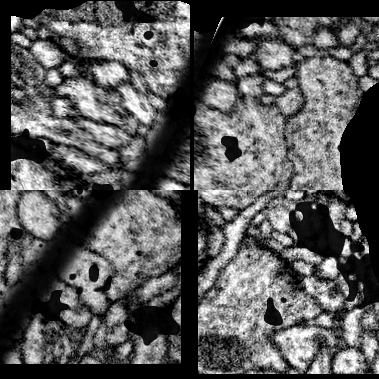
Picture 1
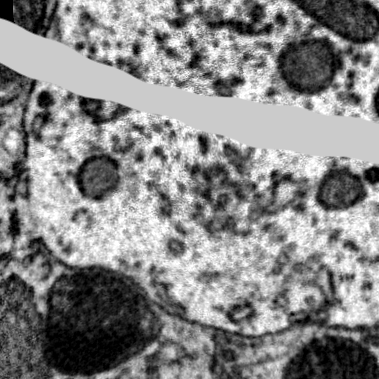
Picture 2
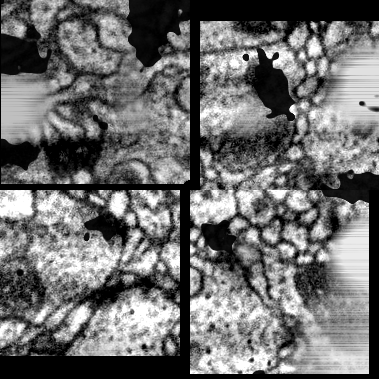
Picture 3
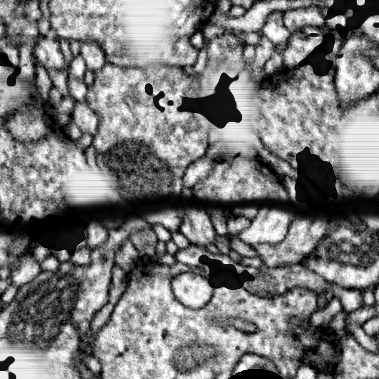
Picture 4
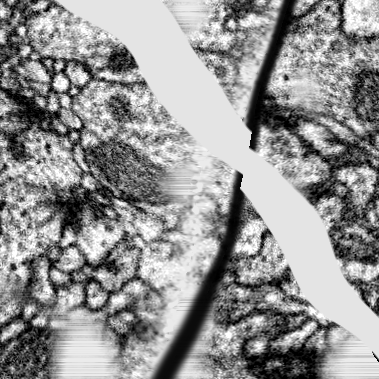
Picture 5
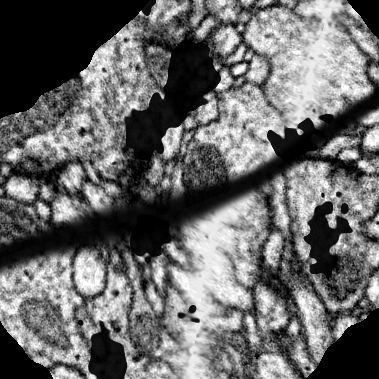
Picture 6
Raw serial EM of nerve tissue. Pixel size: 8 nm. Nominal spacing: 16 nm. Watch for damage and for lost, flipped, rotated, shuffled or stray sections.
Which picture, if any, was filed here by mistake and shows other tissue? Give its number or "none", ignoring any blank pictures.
2

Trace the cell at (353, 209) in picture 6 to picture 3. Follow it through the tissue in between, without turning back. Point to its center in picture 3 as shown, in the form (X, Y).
(66, 253)

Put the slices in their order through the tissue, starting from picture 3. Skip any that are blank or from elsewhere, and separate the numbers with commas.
3, 5, 4, 1, 6

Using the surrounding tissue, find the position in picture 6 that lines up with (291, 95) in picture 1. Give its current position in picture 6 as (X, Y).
(254, 65)

